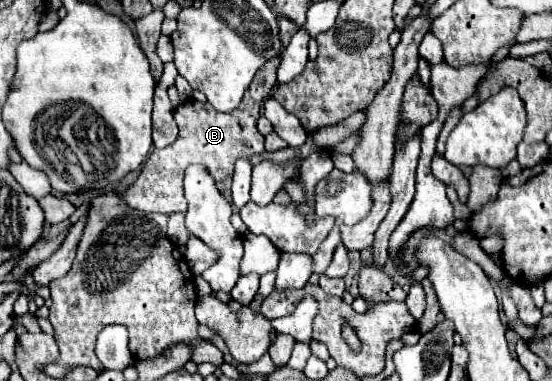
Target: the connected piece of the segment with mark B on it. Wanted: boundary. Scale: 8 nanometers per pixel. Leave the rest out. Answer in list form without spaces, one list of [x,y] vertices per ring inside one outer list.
[[[274,58],[260,72],[256,72],[240,108],[234,108],[228,114],[216,112],[208,102],[202,106],[198,100],[186,100],[182,106],[174,110],[174,120],[178,124],[178,138],[164,150],[154,150],[136,182],[122,194],[122,200],[140,210],[140,212],[160,212],[160,214],[174,214],[186,212],[186,198],[182,192],[182,178],[184,170],[190,164],[204,164],[216,182],[222,182],[226,176],[234,174],[234,162],[238,158],[250,158],[252,154],[264,152],[264,136],[256,128],[256,120],[260,118],[260,108],[266,98],[272,96],[276,86],[276,68],[280,60]]]

